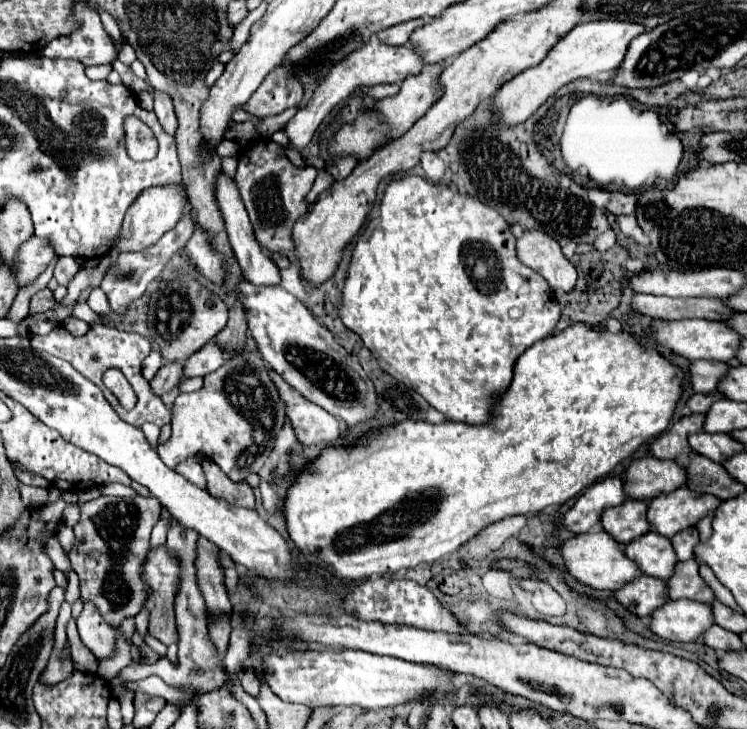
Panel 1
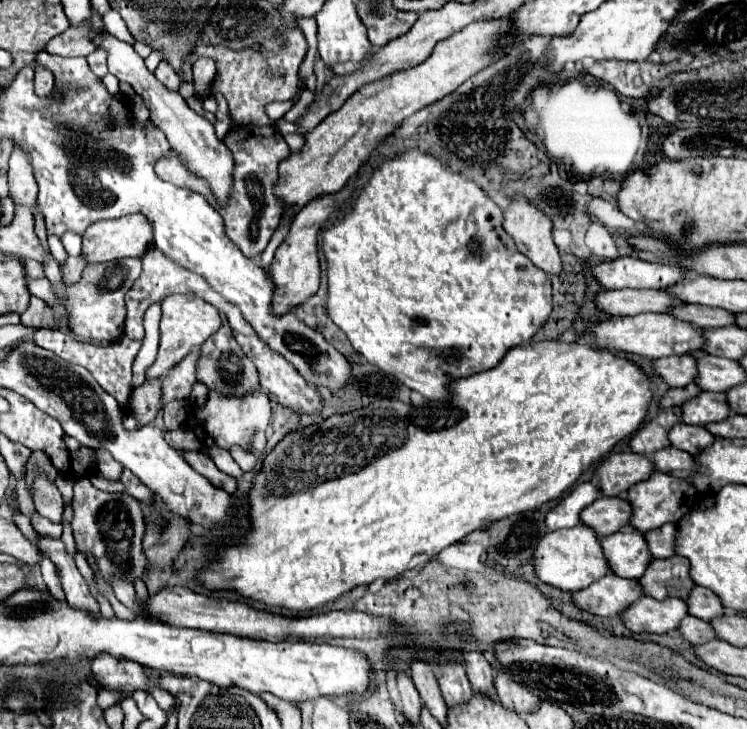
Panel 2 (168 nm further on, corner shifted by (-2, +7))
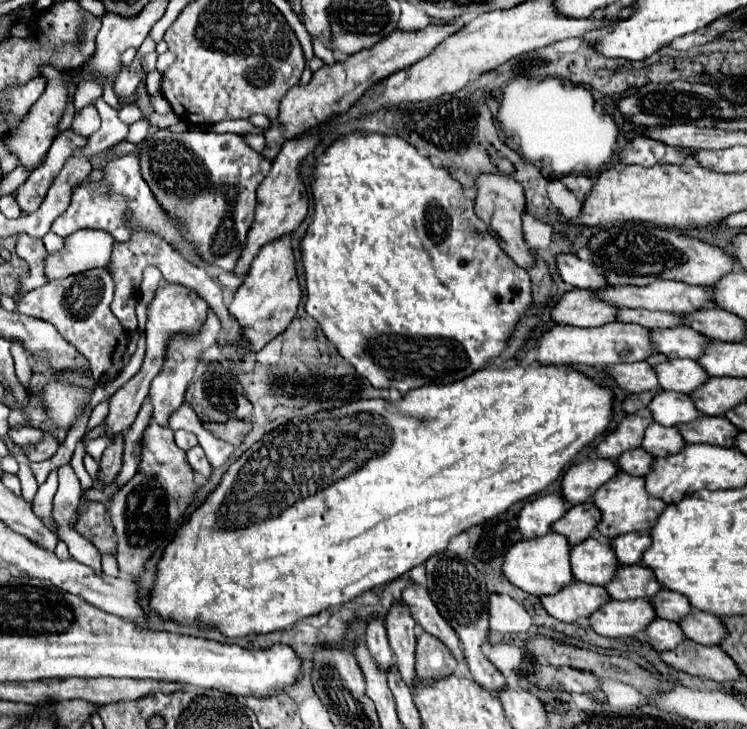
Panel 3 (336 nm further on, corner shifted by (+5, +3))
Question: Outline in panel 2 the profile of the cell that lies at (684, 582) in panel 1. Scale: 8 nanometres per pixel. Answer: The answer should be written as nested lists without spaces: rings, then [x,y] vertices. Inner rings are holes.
[[[684,556],[652,560],[648,572],[640,578],[640,584],[644,584],[644,594],[656,600],[664,600],[668,596],[688,600],[688,594],[694,588],[694,580],[690,578],[690,562]]]

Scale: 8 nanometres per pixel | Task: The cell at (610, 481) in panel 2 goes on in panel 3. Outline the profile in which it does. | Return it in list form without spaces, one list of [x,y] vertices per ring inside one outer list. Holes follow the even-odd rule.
[[[585,458],[565,472],[561,482],[561,496],[569,504],[581,504],[615,474],[615,462],[605,458]]]

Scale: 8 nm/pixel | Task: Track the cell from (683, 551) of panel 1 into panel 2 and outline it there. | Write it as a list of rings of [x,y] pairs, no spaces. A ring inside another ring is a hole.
[[[664,524],[664,528],[656,528],[646,536],[654,558],[672,558],[676,554],[676,536],[678,536],[676,524]]]

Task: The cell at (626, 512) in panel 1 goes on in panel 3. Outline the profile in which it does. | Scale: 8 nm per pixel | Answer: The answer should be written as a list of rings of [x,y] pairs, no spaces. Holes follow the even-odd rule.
[[[583,502],[571,506],[557,522],[551,524],[551,530],[565,536],[571,546],[579,544],[581,540],[587,540],[595,528],[597,520],[601,520],[601,514],[597,512],[593,502]]]

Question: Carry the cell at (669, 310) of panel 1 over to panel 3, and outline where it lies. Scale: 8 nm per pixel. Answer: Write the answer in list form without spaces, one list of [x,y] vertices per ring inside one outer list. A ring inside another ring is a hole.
[[[571,290],[561,296],[561,300],[551,310],[551,320],[555,324],[569,324],[569,326],[601,326],[611,322],[617,314],[617,308],[609,304],[601,304],[593,296],[591,290]]]

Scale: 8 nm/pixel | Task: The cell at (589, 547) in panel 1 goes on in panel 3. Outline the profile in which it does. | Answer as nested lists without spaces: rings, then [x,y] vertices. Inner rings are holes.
[[[549,532],[539,538],[531,538],[531,540],[519,540],[507,550],[501,572],[513,586],[533,596],[559,592],[561,588],[565,588],[565,584],[573,582],[573,576],[569,572],[569,544],[561,534],[555,534],[555,532]]]

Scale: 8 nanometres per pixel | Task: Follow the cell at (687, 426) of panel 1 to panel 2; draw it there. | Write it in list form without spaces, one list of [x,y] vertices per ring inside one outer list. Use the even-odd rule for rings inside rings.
[[[668,408],[668,410],[660,412],[656,418],[652,418],[650,422],[646,422],[644,428],[640,428],[636,432],[636,436],[630,440],[632,452],[652,456],[658,450],[668,448],[670,446],[668,432],[672,430],[672,424],[682,422],[682,412],[680,410],[682,408]]]

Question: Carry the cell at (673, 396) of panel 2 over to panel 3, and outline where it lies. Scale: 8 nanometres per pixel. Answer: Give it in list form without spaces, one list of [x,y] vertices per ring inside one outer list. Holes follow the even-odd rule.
[[[645,392],[645,394],[627,394],[625,402],[623,402],[623,412],[637,412],[639,408],[645,408],[649,404],[649,400],[653,398],[653,392]]]

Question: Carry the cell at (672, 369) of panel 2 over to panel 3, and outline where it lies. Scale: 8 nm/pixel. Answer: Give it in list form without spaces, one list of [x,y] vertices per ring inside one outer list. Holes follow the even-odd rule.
[[[647,362],[611,364],[611,366],[601,366],[599,370],[609,378],[613,378],[615,384],[625,392],[657,390],[657,376],[653,376],[653,368]]]

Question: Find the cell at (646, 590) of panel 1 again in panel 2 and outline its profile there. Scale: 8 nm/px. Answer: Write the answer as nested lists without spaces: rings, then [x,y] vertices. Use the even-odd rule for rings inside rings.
[[[608,574],[602,580],[590,584],[588,588],[574,592],[574,602],[586,612],[598,616],[616,616],[622,614],[628,604],[636,602],[642,596],[644,588],[638,580]]]

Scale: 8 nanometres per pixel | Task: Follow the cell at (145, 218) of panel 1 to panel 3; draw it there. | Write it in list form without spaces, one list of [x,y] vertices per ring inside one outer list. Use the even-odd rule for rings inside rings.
[[[77,230],[65,238],[65,248],[45,258],[47,280],[65,278],[77,272],[99,268],[109,264],[113,238],[101,230]]]

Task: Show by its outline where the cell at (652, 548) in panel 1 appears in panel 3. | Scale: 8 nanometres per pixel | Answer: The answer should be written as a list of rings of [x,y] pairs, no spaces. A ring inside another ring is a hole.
[[[587,538],[581,544],[571,546],[569,562],[575,580],[599,586],[605,586],[619,568],[611,546],[597,538]]]

